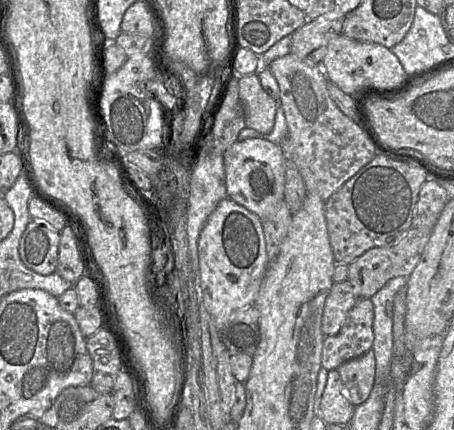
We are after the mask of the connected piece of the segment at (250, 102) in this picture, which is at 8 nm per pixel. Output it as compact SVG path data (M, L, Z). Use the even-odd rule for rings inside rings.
M257 74L241 76L238 87L246 127L262 134L270 133L274 126L278 101L263 89Z

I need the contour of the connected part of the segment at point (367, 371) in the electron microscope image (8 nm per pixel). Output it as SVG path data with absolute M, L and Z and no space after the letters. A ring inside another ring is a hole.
M373 350L341 364L339 372L344 390L356 407L364 403L373 388L376 373L376 358Z

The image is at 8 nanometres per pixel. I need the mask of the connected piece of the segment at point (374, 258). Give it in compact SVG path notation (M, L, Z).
M410 228L401 240L390 247L372 248L348 265L348 279L359 298L371 298L389 280L395 277L409 277L417 266L432 230Z

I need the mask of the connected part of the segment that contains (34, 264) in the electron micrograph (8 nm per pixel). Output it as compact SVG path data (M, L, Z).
M31 219L19 242L19 256L32 271L49 275L57 270L60 232L41 219Z

